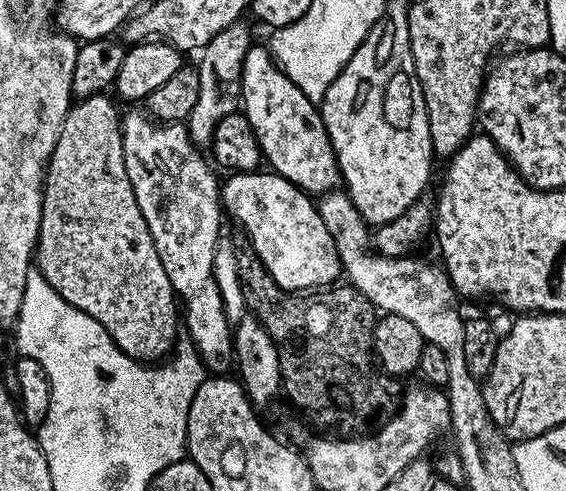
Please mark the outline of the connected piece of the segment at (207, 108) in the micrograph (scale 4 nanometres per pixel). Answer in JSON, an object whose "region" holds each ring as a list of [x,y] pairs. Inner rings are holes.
{"region":[[[240,21],[231,26],[226,26],[221,33],[217,33],[209,45],[203,47],[197,55],[197,66],[201,77],[201,89],[197,96],[197,105],[193,105],[193,113],[185,120],[187,132],[195,146],[203,149],[210,144],[213,133],[221,121],[221,117],[236,114],[240,106],[242,93],[242,65],[245,55],[253,45],[251,33],[246,22]]]}

